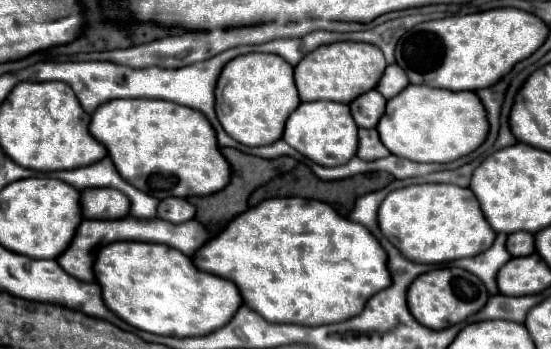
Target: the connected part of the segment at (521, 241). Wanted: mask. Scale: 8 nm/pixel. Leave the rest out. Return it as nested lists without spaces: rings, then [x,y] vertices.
[[[529,232],[509,234],[509,236],[507,236],[507,250],[509,250],[511,256],[533,254],[533,252],[535,252],[535,246],[533,246],[533,234],[529,234]]]

